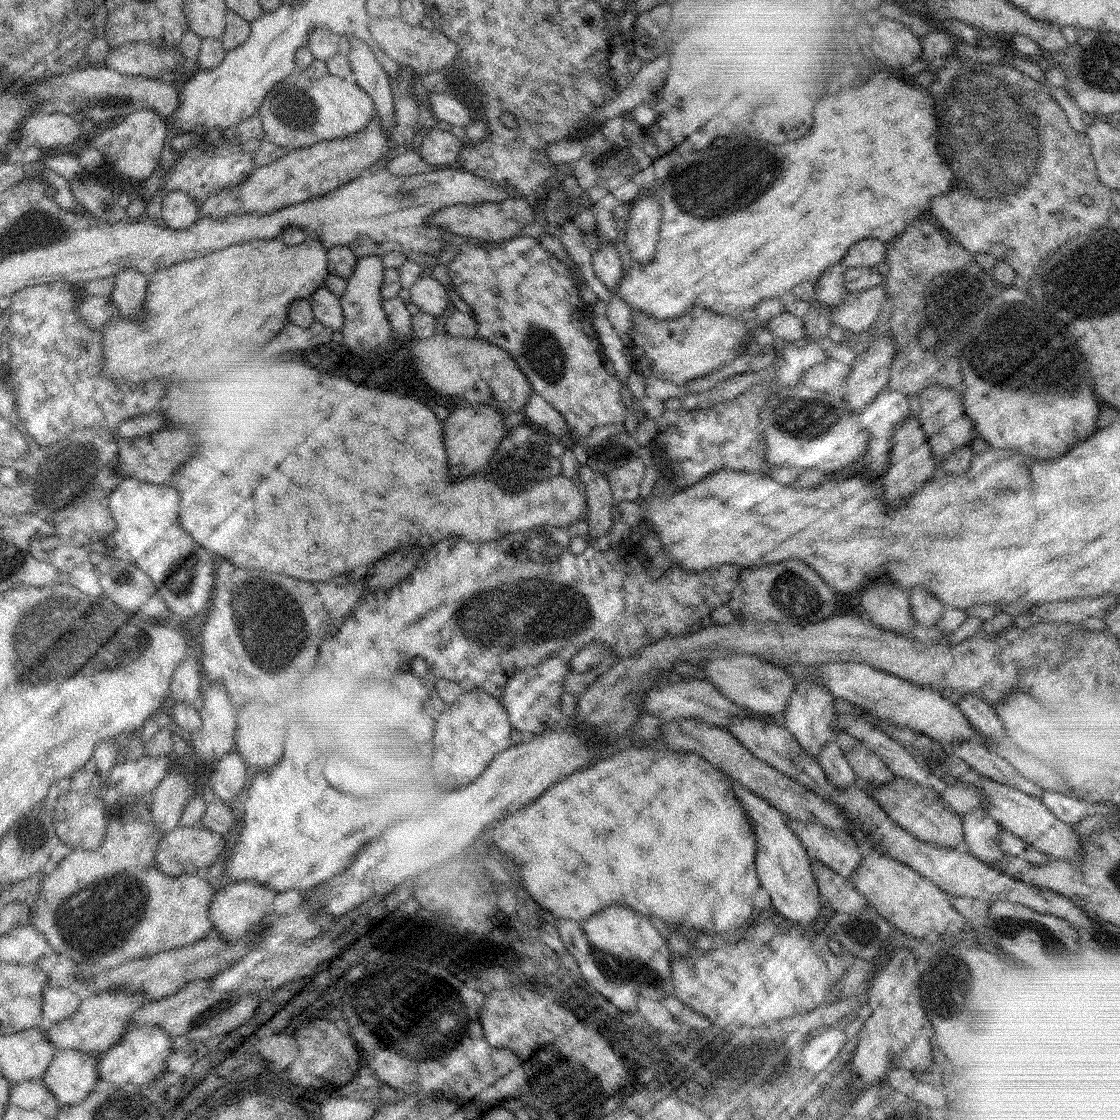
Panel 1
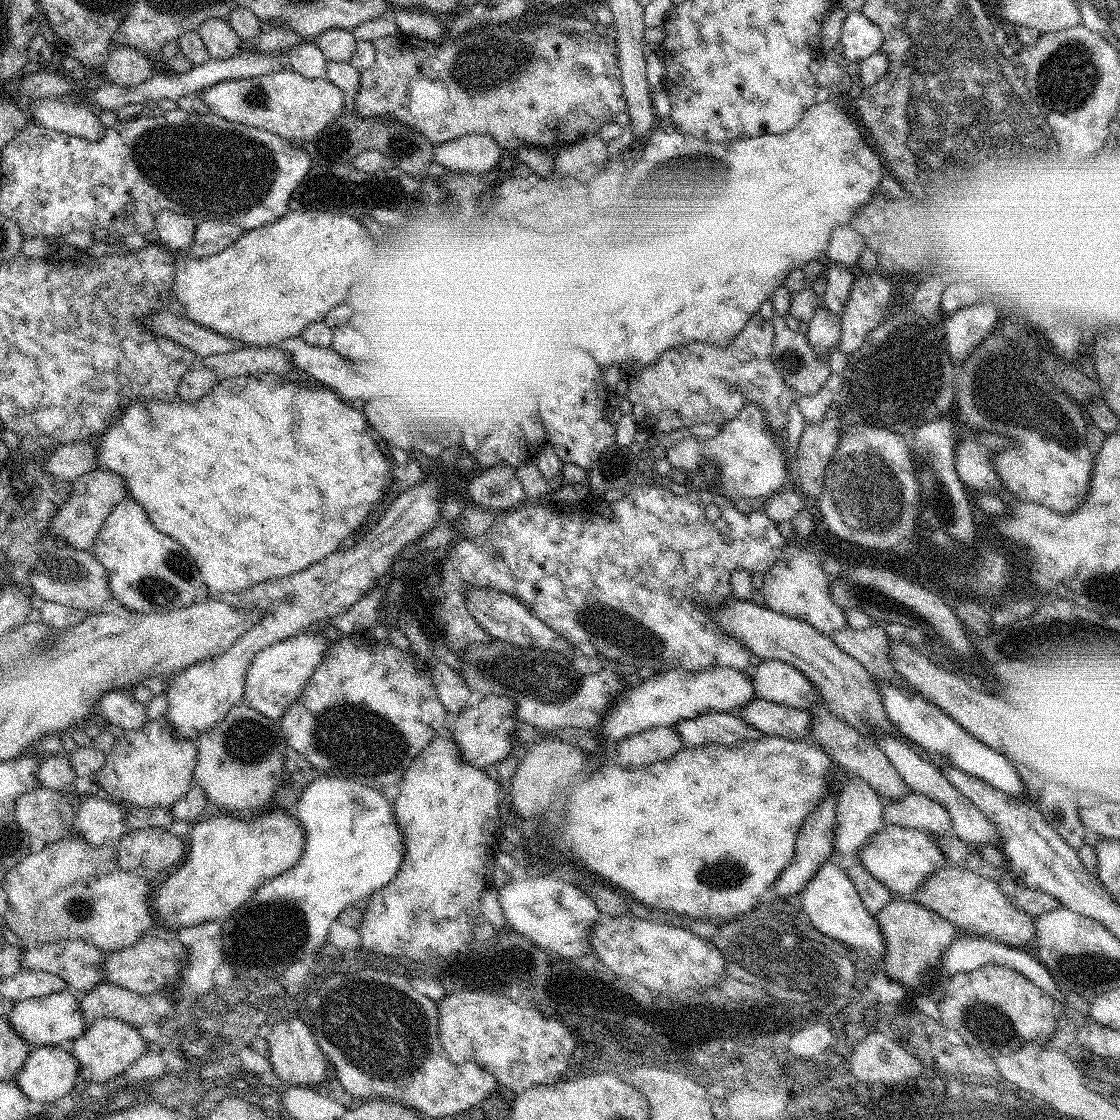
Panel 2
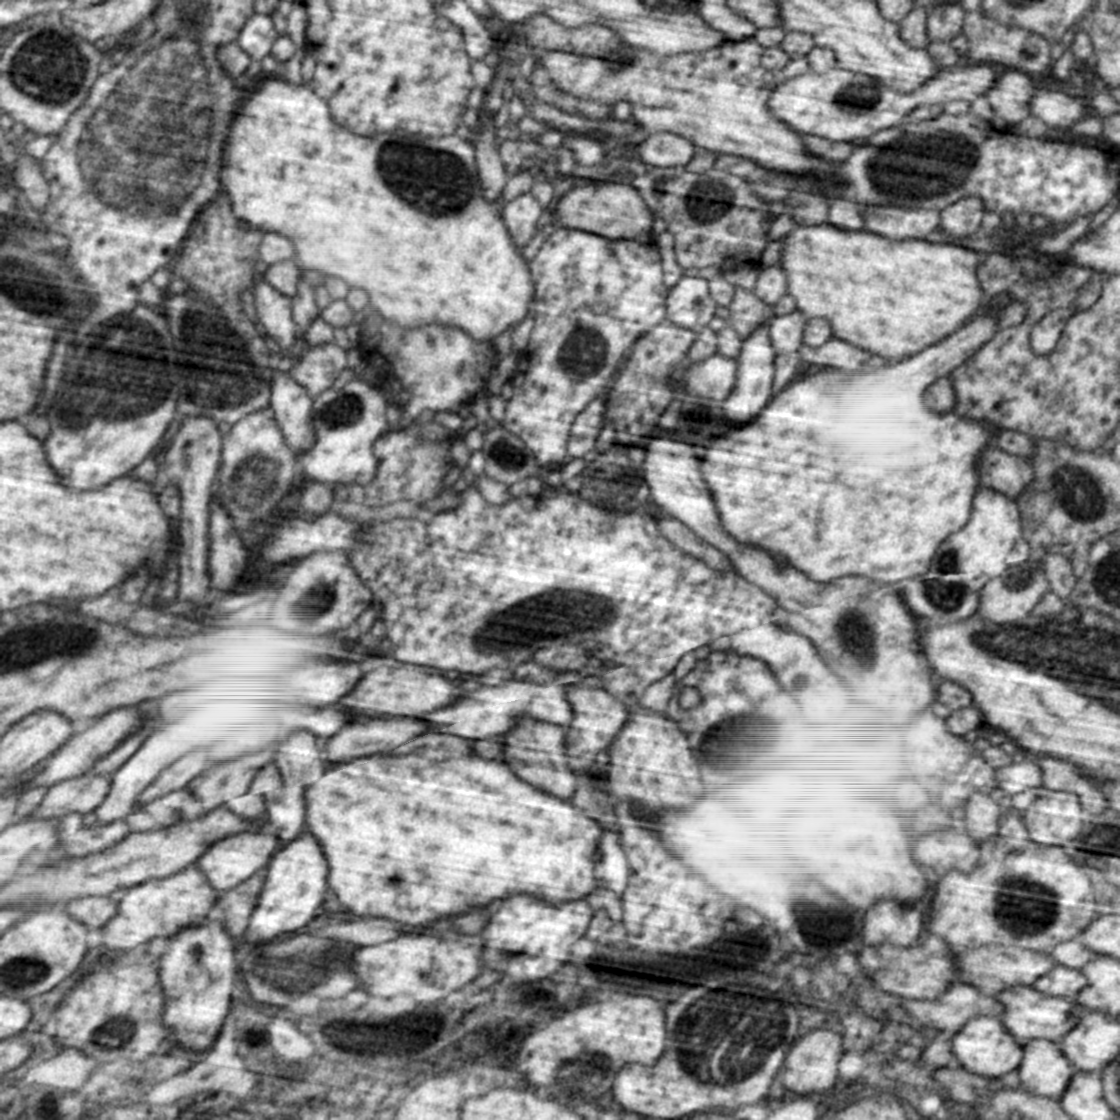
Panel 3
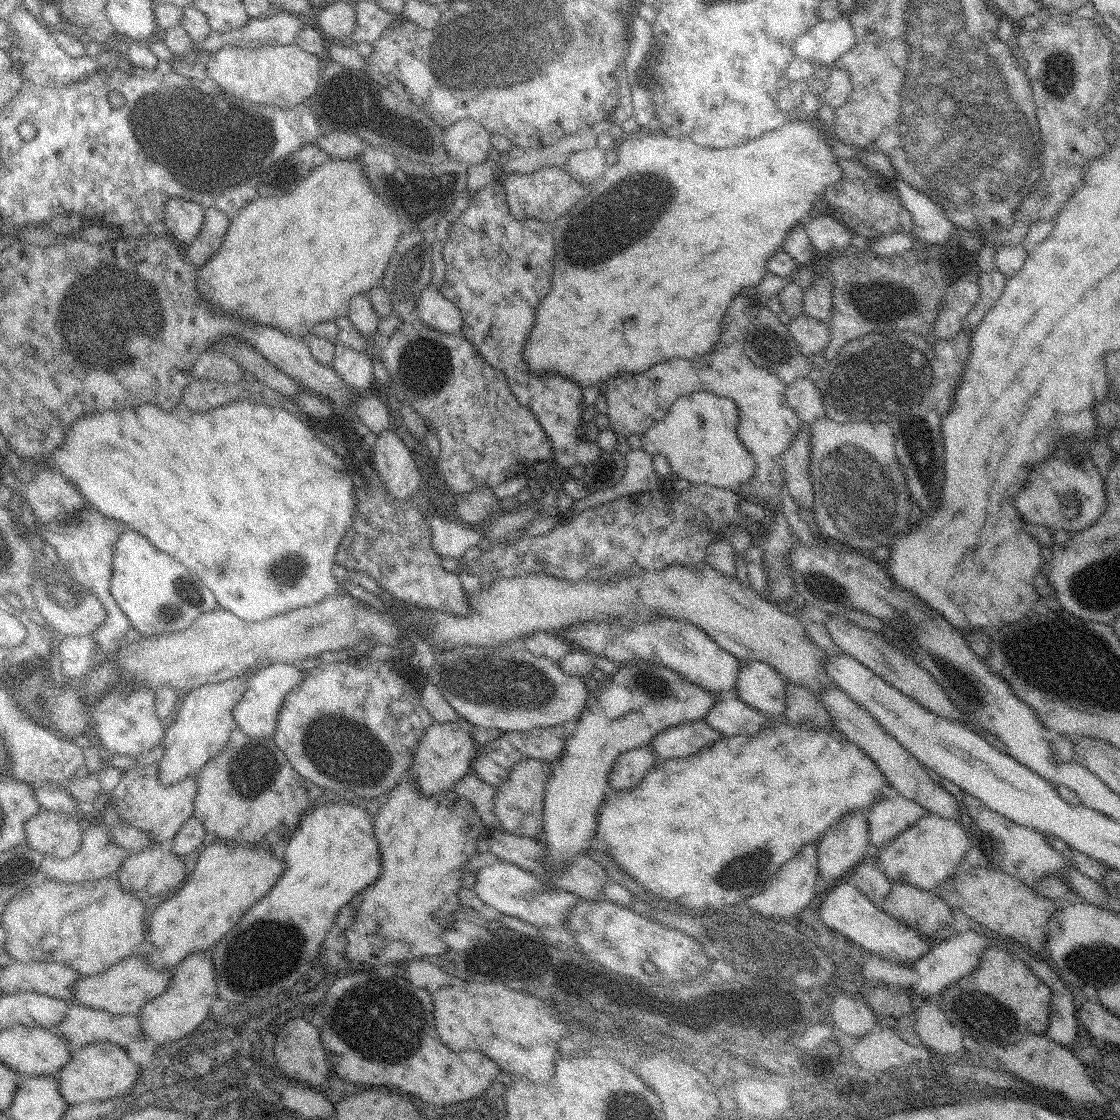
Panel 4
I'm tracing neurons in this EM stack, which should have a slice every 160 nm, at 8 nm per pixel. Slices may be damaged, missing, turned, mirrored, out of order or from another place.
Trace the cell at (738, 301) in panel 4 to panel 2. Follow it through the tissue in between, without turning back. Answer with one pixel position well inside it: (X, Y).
(692, 386)

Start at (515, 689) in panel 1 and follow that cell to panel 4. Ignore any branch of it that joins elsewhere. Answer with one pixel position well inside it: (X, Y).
(443, 755)

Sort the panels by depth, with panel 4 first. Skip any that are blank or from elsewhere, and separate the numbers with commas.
4, 2, 3, 1

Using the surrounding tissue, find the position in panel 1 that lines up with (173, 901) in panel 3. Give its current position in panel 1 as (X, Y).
(915, 895)

